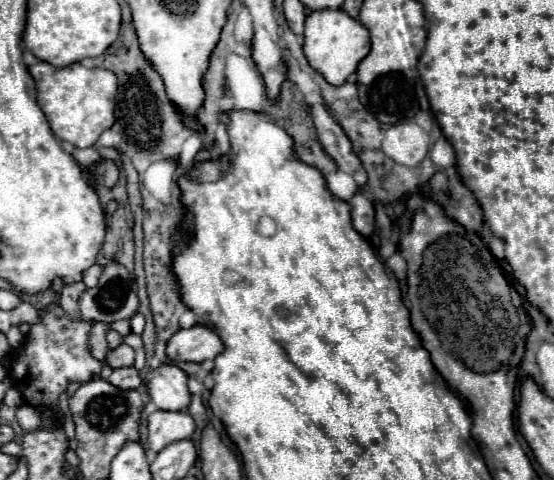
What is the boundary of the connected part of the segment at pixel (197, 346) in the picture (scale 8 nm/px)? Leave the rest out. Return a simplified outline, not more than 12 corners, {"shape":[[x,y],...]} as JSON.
{"shape":[[208,326],[178,330],[166,348],[170,360],[204,362],[224,350]]}

